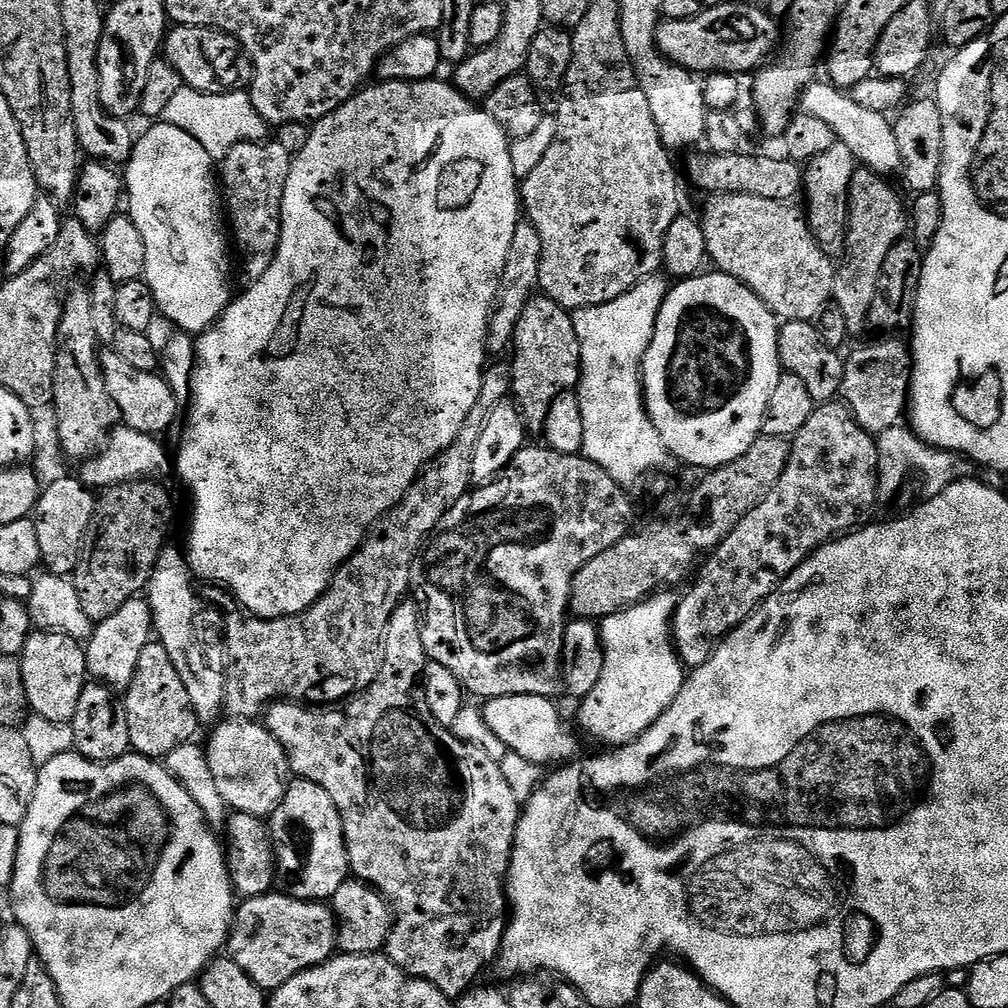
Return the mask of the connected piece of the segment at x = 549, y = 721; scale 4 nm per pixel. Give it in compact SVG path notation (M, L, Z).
M493 696L485 704L488 704L482 708L485 724L502 740L509 753L521 755L539 766L556 766L577 755L577 733L568 729L569 725L559 716L549 697Z

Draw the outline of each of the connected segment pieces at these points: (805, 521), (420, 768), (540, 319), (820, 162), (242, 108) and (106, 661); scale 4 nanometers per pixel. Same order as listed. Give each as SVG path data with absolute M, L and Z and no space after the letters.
M843 402L822 404L812 411L806 426L802 426L802 430L791 437L786 468L776 479L776 485L754 506L754 510L744 515L742 522L738 522L732 533L699 565L695 573L696 581L685 590L684 597L681 595L677 599L670 627L672 643L681 664L689 669L704 664L712 656L713 645L736 629L810 553L829 540L861 527L871 517L868 515L871 514L872 507L878 504L876 442L877 437L855 420L854 414Z
M406 598L403 603L398 605L388 623L388 631L385 633L385 641L382 645L384 658L380 664L378 678L370 687L353 695L347 703L340 706L345 706L345 708L340 708L337 712L323 712L320 708L303 708L300 705L303 703L300 702L273 702L263 713L262 720L272 731L274 738L278 738L282 750L288 755L289 769L299 779L314 782L318 786L322 786L322 790L327 792L333 791L332 783L340 784L334 788L334 795L338 814L342 818L342 826L344 827L344 841L348 851L348 866L351 875L355 879L364 881L365 884L372 885L392 905L394 919L388 935L386 955L407 975L417 976L426 982L436 984L444 996L459 998L477 983L476 975L487 964L489 967L500 951L506 923L508 863L512 861L512 843L516 833L516 824L520 821L522 804L515 800L509 783L502 776L499 763L490 758L484 750L457 738L451 727L438 723L434 714L430 714L430 706L426 702L423 688L423 675L428 665L428 659L421 636L422 614L419 605L417 603L415 605L411 600Z
M536 294L526 302L516 323L510 345L513 356L513 360L510 360L510 396L529 433L543 433L546 410L550 410L550 402L554 402L558 394L573 391L580 383L580 347L572 318L573 313L569 309L563 308L549 296Z
M838 142L830 146L826 154L818 154L813 160L807 161L804 168L803 195L808 196L808 225L825 254L833 258L844 255L848 233L848 191L857 167L858 161L854 153L845 144Z
M181 86L178 94L170 98L162 117L163 123L178 126L178 130L186 130L210 154L213 162L224 159L224 155L234 146L245 144L251 140L265 141L270 136L270 126L254 110L254 102L247 91L228 93L204 93L197 89Z
M147 599L128 600L110 618L99 621L86 640L84 657L88 663L88 675L93 681L108 685L113 690L127 690L134 682L134 670L138 670L138 657L153 639L152 611Z

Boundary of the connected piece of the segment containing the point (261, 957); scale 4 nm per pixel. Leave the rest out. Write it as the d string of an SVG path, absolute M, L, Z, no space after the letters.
M276 895L243 901L235 909L226 941L227 955L265 990L281 988L294 974L326 963L338 948L336 914L327 903Z

